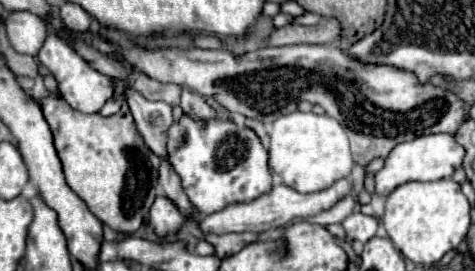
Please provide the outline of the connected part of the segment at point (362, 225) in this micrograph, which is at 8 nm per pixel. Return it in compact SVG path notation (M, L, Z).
M360 211L352 213L350 217L346 217L342 225L346 229L348 239L352 239L352 241L358 239L362 243L370 241L376 235L376 231L378 231L378 219L376 217L370 217L370 215L364 215Z

